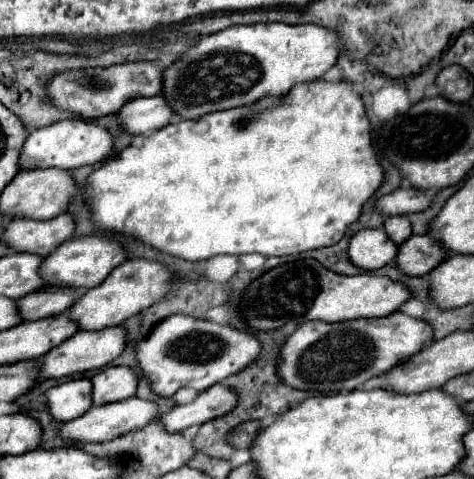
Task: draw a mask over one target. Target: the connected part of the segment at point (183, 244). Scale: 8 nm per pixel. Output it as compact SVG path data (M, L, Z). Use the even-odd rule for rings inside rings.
M322 79L310 83L298 83L284 97L264 97L254 105L236 107L228 111L208 113L196 121L174 121L156 133L148 135L142 147L128 145L118 155L108 159L102 167L90 173L86 187L88 191L88 207L92 211L92 223L96 229L116 231L122 235L130 235L162 253L186 259L186 261L204 261L208 257L228 253L228 255L244 255L244 253L260 253L260 255L294 255L308 249L328 247L342 239L344 231L358 219L362 205L374 195L374 191L382 185L384 171L380 163L376 163L376 155L370 145L370 121L366 117L360 95L352 89L348 81L326 83Z

